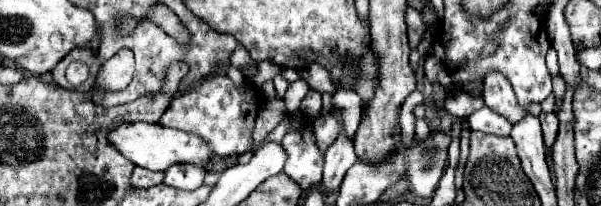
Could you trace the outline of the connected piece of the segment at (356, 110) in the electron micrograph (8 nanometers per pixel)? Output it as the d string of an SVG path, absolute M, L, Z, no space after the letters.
M338 90L331 100L331 108L334 107L341 111L347 138L355 138L355 132L361 120L363 100L353 90Z

